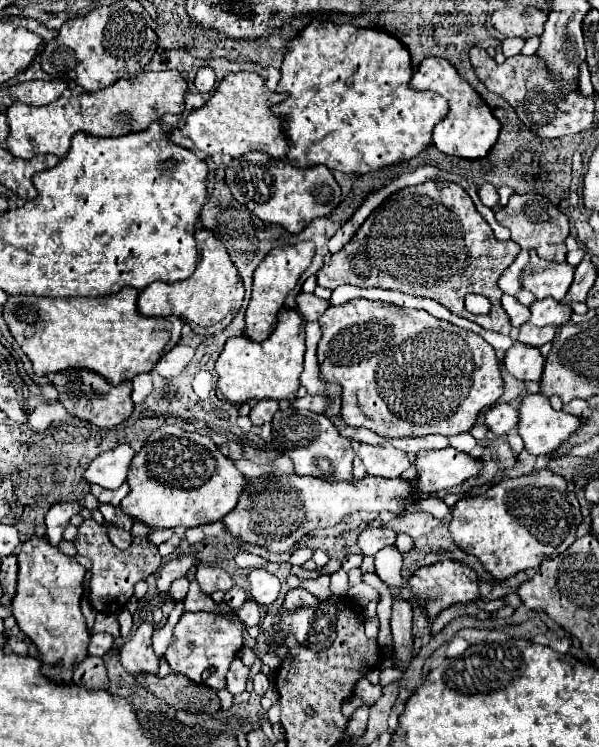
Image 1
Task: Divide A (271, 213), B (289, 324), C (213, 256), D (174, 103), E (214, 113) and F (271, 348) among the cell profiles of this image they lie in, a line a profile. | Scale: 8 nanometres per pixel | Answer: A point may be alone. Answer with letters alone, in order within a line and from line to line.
A
B F
C
D
E

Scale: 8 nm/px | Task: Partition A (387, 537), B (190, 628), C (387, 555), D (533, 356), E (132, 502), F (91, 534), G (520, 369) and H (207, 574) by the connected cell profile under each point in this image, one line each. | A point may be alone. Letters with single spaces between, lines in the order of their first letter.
A
B
C
D G
E
F
H

